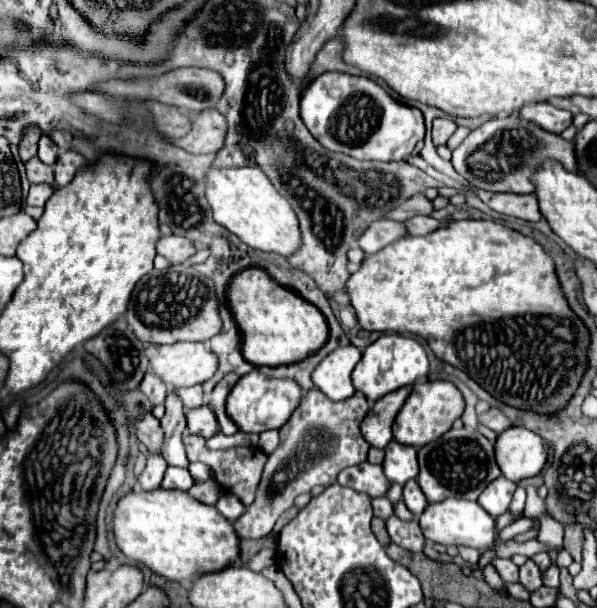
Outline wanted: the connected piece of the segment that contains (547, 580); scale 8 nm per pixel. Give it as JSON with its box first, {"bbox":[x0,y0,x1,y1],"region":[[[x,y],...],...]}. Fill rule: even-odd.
{"bbox":[542,565,560,588],"region":[[[556,565],[550,566],[550,568],[542,576],[543,585],[560,588],[560,579],[559,579],[559,567]]]}

